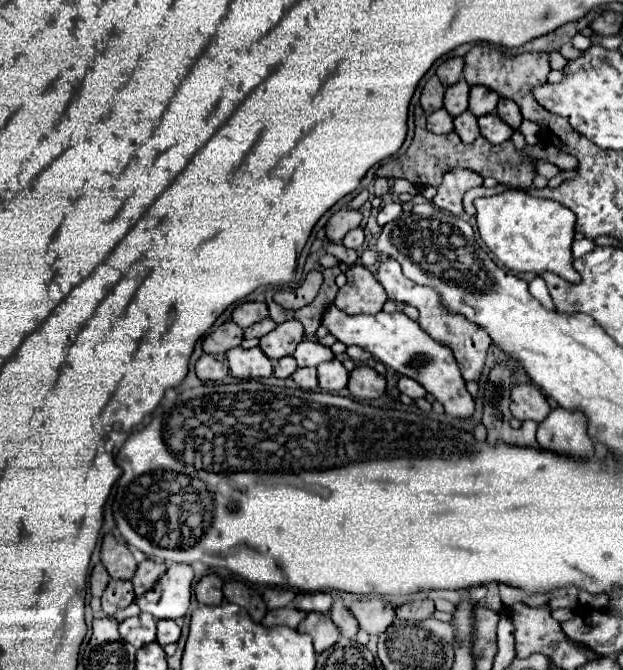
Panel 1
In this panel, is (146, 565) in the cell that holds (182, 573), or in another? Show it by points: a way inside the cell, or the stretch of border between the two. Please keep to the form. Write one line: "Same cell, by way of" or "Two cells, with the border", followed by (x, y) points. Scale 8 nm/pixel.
Two cells, with the border (136, 596), (142, 596), (153, 588), (157, 580), (167, 571), (167, 564)

